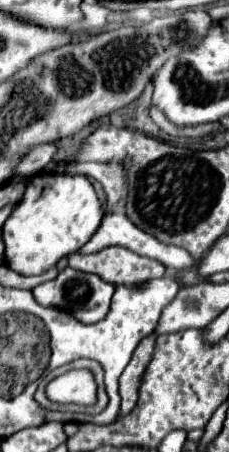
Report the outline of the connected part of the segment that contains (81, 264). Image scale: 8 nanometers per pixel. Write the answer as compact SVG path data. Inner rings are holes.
M107 247L93 255L71 253L67 259L69 267L85 273L95 273L113 285L144 283L165 273L165 267L159 261L141 257L125 247Z

